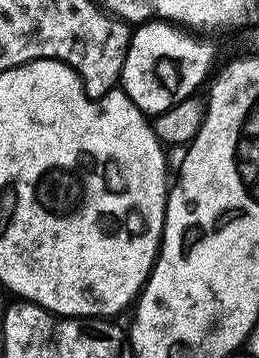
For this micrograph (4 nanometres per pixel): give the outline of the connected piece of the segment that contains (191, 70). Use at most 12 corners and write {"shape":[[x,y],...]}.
{"shape":[[156,18],[132,29],[119,84],[166,111],[210,79],[217,48]]}

